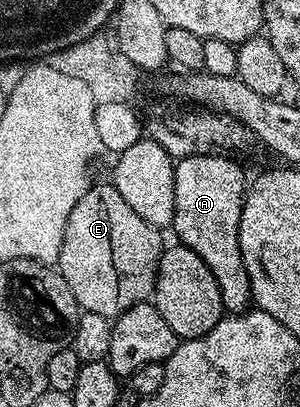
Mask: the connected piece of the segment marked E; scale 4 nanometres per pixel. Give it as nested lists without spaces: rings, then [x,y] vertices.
[[[89,185],[88,191],[78,200],[78,204],[74,204],[74,212],[70,212],[66,220],[58,263],[60,275],[66,284],[70,284],[70,292],[74,292],[74,300],[81,311],[114,320],[138,303],[149,301],[156,288],[160,255],[166,249],[166,242],[160,239],[160,234],[157,227],[146,224],[146,220],[142,220],[142,216],[138,216],[138,212],[134,212],[126,200],[122,200],[122,192],[118,192],[115,186]]]

